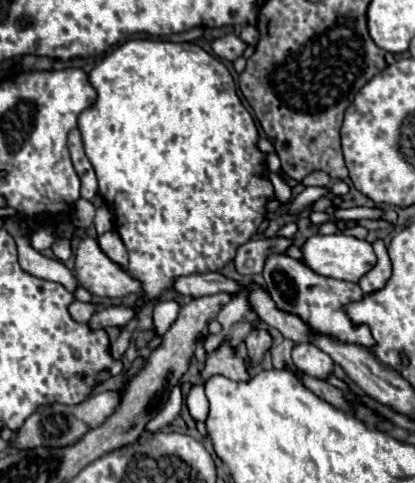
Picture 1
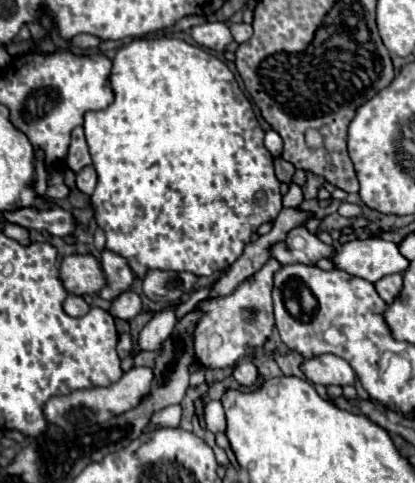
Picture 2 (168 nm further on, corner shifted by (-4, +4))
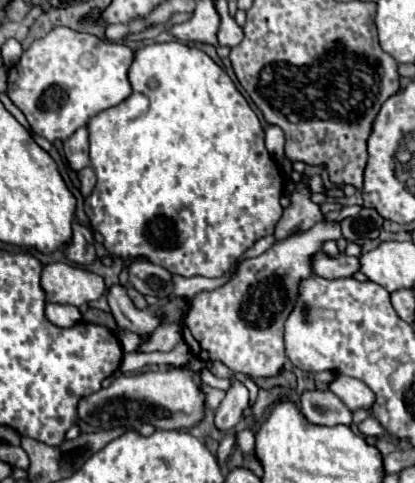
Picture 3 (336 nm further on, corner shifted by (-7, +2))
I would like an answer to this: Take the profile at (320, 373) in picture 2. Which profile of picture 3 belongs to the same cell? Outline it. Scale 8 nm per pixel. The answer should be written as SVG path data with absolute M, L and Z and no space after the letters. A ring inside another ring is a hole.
M335 374L335 378L329 384L329 390L337 394L349 410L357 408L369 408L375 402L375 394L367 384L363 384L357 378L345 376L345 374Z

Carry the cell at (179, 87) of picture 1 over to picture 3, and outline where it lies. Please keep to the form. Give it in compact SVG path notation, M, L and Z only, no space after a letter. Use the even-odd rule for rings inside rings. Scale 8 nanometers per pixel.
M163 42L163 44L149 44L143 46L139 50L135 50L133 54L133 62L129 66L129 82L133 86L133 94L109 108L103 110L101 114L93 116L87 124L89 130L89 144L91 144L91 166L97 174L97 186L93 190L93 194L85 200L85 212L89 216L91 226L105 238L105 250L119 258L122 262L122 271L119 276L119 284L127 286L128 284L128 267L135 260L139 260L141 256L147 258L149 262L167 268L173 274L179 276L205 276L205 278L219 278L223 276L233 262L247 250L251 248L259 238L273 234L275 224L279 220L279 216L283 214L283 208L279 204L281 192L283 192L283 176L279 172L279 166L273 162L271 154L267 152L265 144L263 144L263 128L261 122L257 118L257 114L251 110L249 102L243 98L243 94L237 90L235 82L229 78L229 74L215 64L205 52L201 52L195 46L187 46L183 42Z

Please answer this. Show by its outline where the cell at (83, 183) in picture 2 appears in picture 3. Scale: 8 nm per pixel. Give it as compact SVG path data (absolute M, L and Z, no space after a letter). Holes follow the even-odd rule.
M83 168L81 172L79 172L79 182L81 182L81 194L83 194L83 198L89 198L91 196L91 192L93 192L93 188L95 188L95 172L91 170L91 168Z

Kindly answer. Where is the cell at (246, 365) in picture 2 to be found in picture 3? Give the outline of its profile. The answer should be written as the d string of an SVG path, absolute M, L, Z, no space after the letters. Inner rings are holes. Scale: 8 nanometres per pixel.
M233 380L225 398L215 414L215 424L221 430L231 430L243 416L243 410L249 406L249 390L243 382Z

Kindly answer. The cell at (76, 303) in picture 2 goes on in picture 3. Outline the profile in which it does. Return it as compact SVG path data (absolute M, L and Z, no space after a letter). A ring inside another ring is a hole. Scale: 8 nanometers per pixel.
M47 304L45 312L47 312L47 318L55 326L61 326L61 328L75 326L81 320L79 308L77 306L71 306L71 304Z

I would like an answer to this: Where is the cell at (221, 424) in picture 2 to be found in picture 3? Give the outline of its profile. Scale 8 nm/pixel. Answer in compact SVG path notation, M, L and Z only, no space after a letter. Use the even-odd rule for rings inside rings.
M237 430L237 432L235 432L235 440L237 440L237 446L239 446L245 454L255 456L255 450L253 450L255 436L253 436L251 430Z

